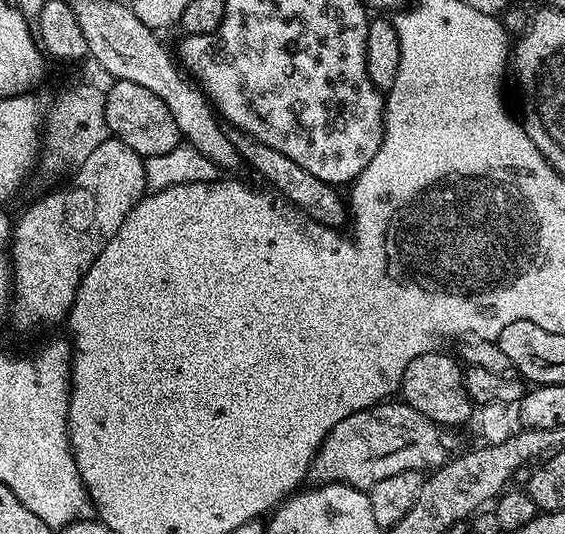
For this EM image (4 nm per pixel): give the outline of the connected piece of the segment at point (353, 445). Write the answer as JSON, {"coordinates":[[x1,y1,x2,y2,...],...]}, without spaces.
{"coordinates":[[384,402,375,404,372,408,362,408,349,418,343,418,329,430,329,434,324,438,322,446,311,459,309,476,316,485,321,484,347,484,351,488,361,488,369,490,381,478,390,478,393,474,402,472,421,472,434,470,447,463,449,451,447,452,447,440,443,437,444,429,438,424,434,424,425,414,413,410,406,402,391,404,395,402]]}

